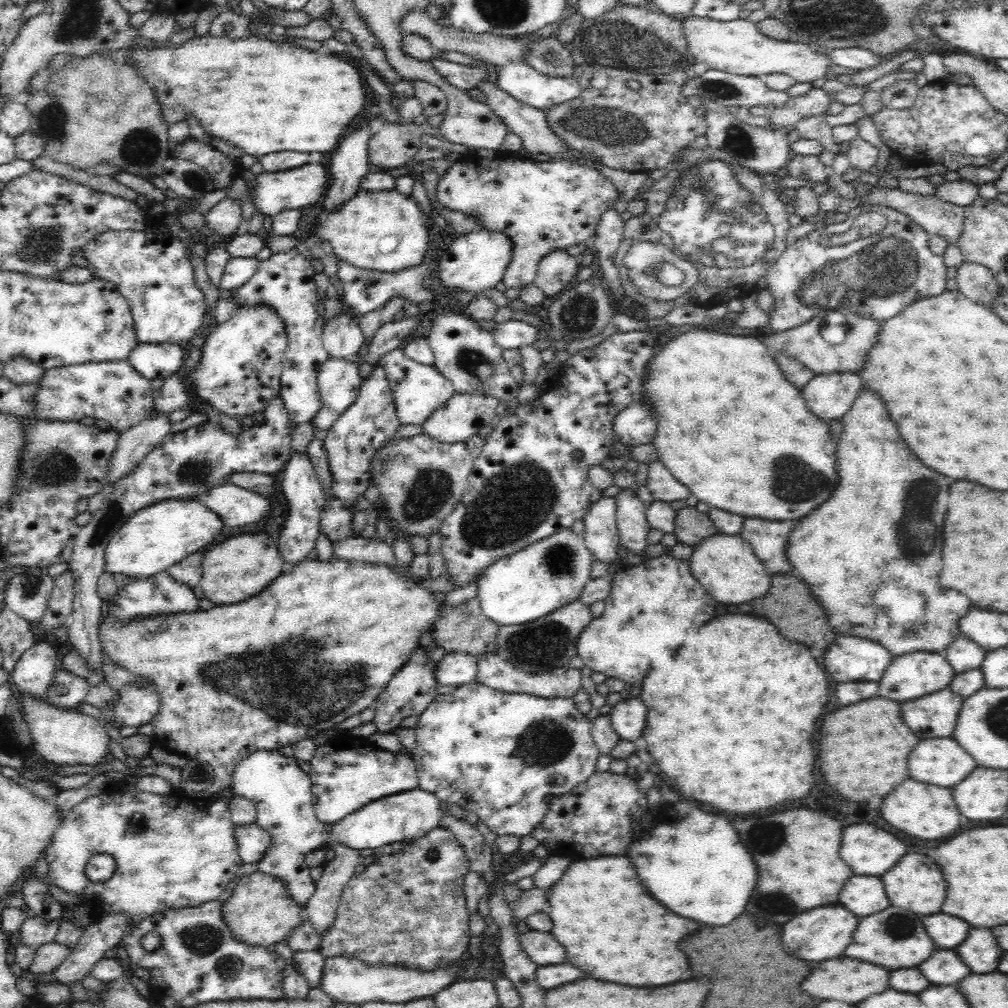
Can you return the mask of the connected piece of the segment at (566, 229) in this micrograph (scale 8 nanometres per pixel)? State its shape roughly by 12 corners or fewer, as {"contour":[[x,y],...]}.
{"contour":[[463,155],[436,200],[512,241],[503,282],[590,241],[620,198],[596,169]]}

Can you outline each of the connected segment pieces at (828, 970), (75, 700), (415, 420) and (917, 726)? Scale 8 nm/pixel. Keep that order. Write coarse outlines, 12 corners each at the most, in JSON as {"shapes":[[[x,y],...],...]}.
{"shapes":[[[824,960],[800,984],[822,1000],[856,1004],[888,988],[888,970]],[[55,672],[46,702],[74,710],[84,704],[86,680]],[[403,350],[379,360],[399,424],[422,424],[455,394]],[[946,688],[902,702],[920,740],[948,738],[964,699]]]}

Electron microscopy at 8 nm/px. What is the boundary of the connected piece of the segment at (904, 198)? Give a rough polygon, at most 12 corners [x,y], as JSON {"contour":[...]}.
{"contour":[[873,187],[868,204],[909,216],[929,235],[957,244],[963,207],[898,188]]}

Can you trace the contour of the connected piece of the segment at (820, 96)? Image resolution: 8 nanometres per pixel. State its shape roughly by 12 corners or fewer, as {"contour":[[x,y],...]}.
{"contour":[[821,88],[789,98],[766,113],[773,128],[794,129],[823,114],[830,97]]}

